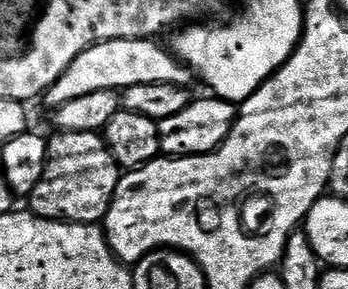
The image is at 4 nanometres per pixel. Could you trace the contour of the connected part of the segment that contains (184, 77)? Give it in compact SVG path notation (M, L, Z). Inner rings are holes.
M122 38L98 42L89 47L52 86L47 89L45 101L51 108L65 104L69 100L77 100L77 96L89 96L89 92L98 90L114 90L122 92L133 84L177 84L190 87L193 82L191 68L180 62L170 49L158 46L158 41L149 38Z

